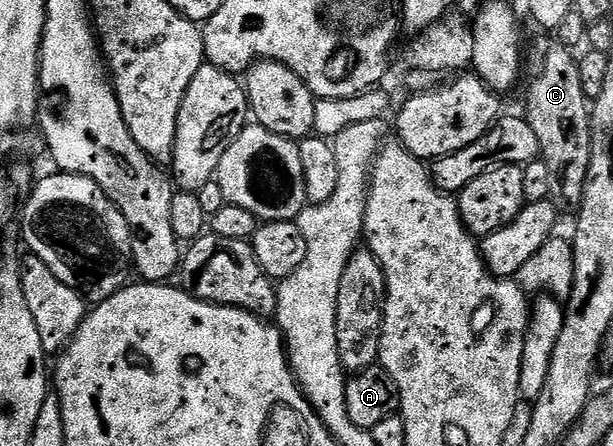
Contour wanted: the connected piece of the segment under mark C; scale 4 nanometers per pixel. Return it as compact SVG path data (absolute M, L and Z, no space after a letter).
M541 34L541 37L534 42L529 48L529 58L527 54L527 80L529 76L529 85L525 88L525 109L523 109L523 115L528 120L531 130L535 130L535 138L539 138L539 146L541 147L540 159L546 160L549 164L549 169L553 172L553 178L555 181L555 192L559 197L562 196L567 203L573 204L572 206L580 205L583 198L583 182L587 176L587 162L591 162L591 122L589 117L591 115L590 101L583 94L583 82L579 82L579 63L575 59L574 53L570 49L564 48L556 38L547 37L548 35Z

